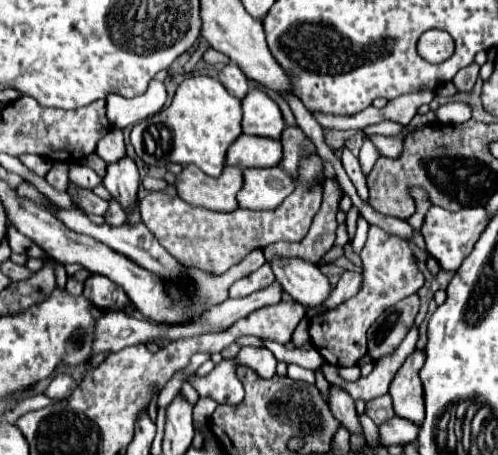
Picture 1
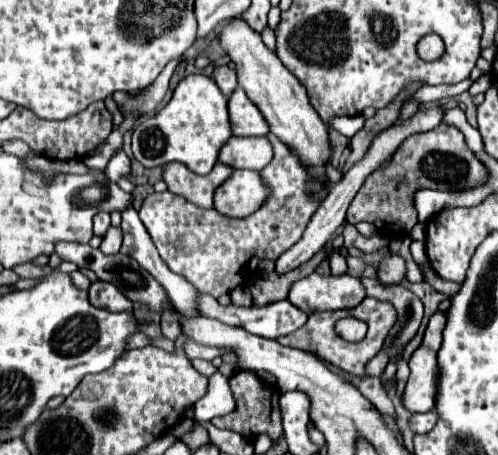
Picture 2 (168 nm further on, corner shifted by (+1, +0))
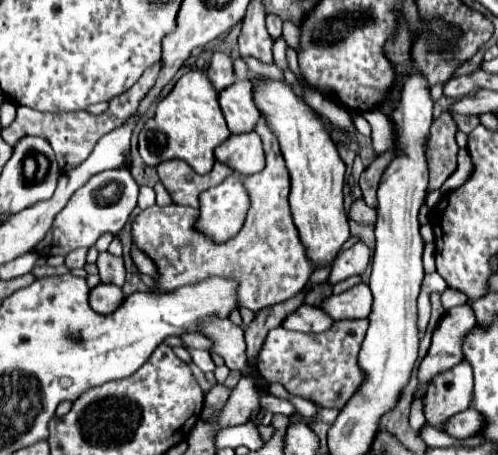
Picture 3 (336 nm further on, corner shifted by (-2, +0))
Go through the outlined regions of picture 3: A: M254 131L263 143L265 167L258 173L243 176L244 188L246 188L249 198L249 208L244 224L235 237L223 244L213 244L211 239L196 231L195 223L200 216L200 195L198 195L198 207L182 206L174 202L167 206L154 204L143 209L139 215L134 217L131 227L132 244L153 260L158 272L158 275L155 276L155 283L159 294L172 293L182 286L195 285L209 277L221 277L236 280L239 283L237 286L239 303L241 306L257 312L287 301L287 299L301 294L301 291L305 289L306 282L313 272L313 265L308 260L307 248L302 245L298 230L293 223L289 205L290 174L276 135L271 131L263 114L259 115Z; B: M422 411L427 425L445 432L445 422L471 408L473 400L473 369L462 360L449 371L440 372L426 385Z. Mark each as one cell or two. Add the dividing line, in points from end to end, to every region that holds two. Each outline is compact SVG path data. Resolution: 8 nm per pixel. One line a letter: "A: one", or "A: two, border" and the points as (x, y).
A: one
B: one

